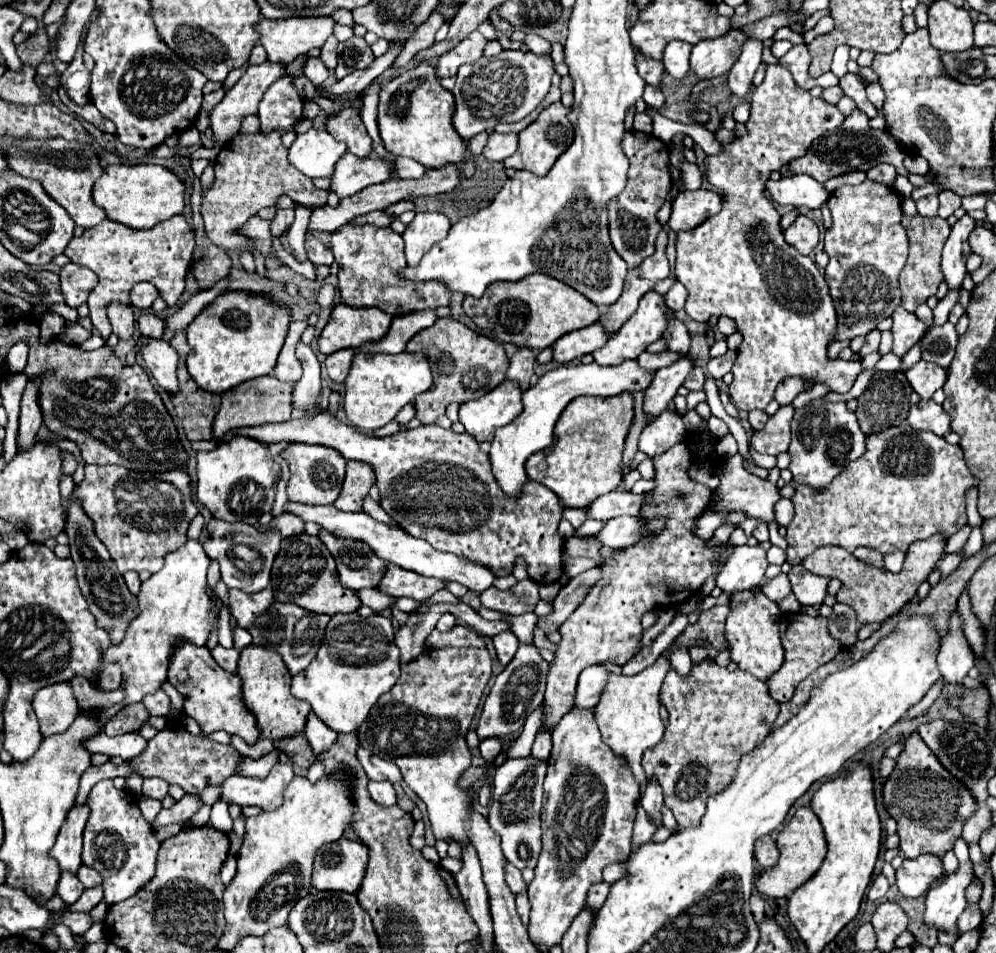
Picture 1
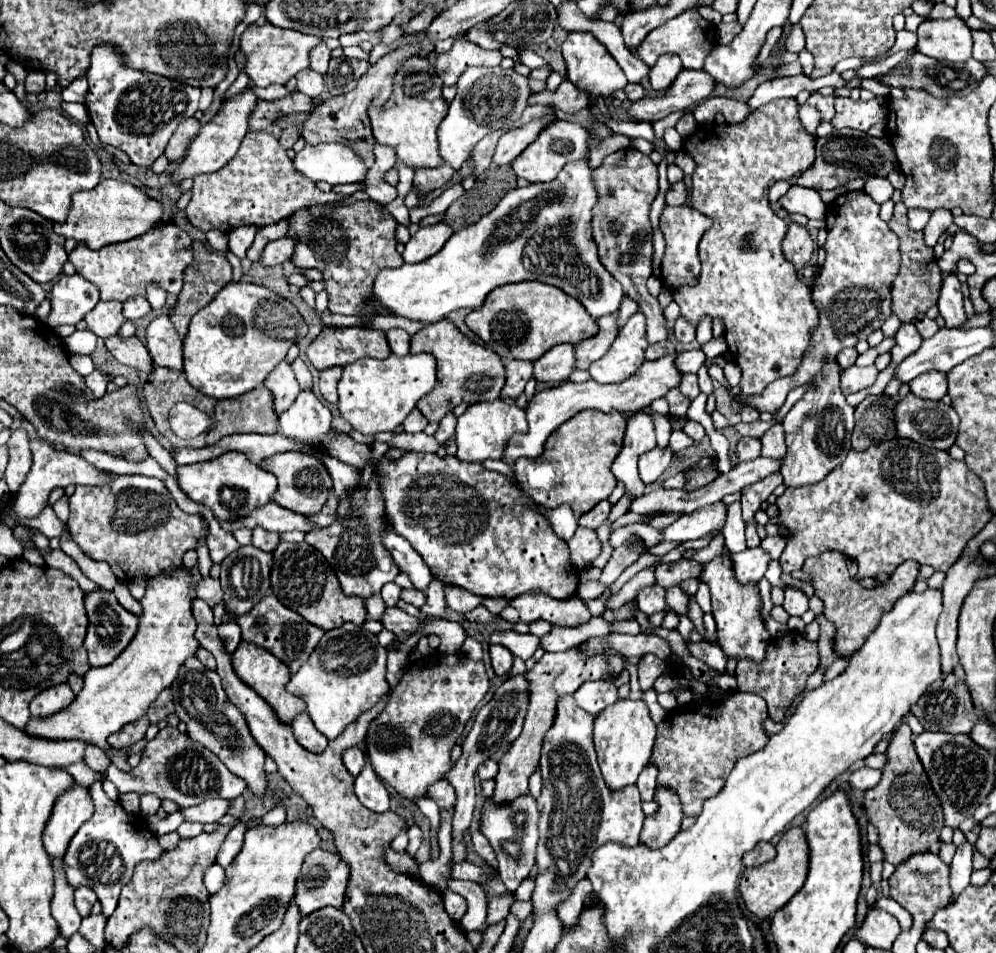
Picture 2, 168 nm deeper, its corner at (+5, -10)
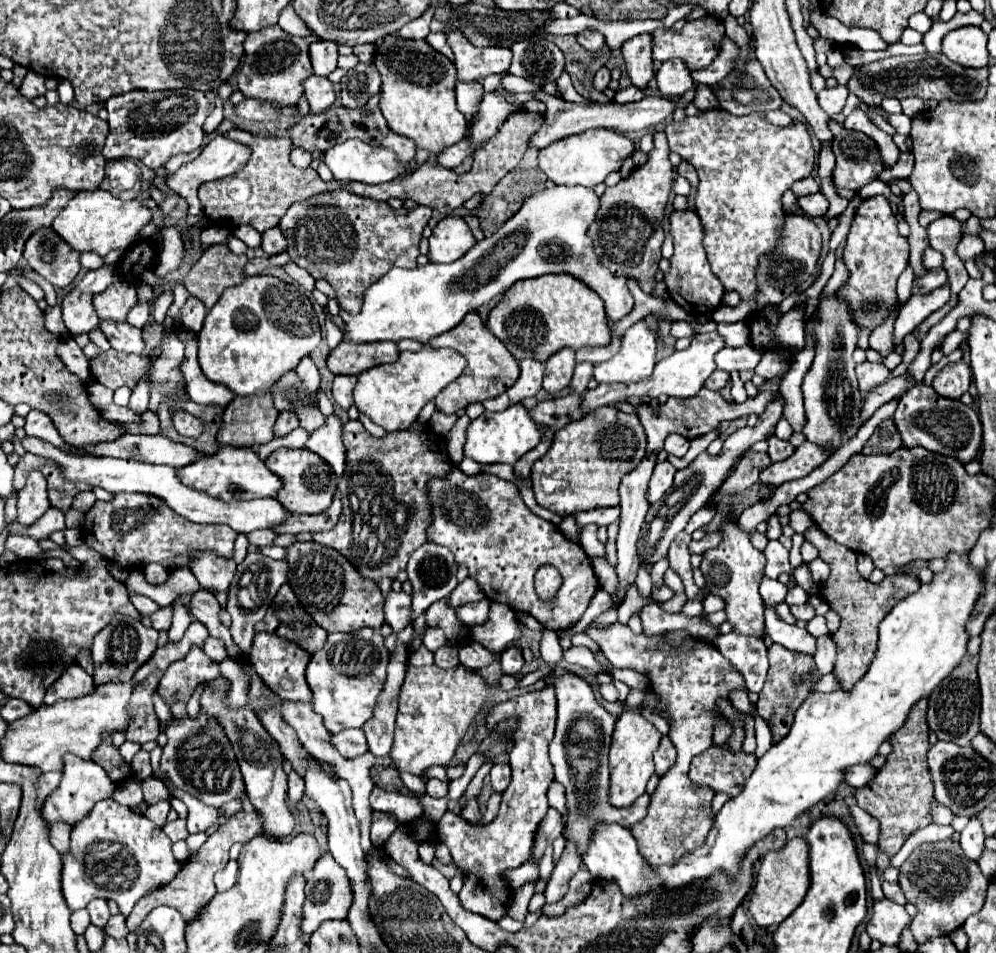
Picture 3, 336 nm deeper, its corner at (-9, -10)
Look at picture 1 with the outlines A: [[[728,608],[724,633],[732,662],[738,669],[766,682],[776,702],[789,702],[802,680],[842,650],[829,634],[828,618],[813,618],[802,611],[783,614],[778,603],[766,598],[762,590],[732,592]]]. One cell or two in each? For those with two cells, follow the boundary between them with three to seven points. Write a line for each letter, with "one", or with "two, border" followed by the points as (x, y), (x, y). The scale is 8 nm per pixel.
A: two, border (783, 614), (777, 620), (783, 660), (767, 682)

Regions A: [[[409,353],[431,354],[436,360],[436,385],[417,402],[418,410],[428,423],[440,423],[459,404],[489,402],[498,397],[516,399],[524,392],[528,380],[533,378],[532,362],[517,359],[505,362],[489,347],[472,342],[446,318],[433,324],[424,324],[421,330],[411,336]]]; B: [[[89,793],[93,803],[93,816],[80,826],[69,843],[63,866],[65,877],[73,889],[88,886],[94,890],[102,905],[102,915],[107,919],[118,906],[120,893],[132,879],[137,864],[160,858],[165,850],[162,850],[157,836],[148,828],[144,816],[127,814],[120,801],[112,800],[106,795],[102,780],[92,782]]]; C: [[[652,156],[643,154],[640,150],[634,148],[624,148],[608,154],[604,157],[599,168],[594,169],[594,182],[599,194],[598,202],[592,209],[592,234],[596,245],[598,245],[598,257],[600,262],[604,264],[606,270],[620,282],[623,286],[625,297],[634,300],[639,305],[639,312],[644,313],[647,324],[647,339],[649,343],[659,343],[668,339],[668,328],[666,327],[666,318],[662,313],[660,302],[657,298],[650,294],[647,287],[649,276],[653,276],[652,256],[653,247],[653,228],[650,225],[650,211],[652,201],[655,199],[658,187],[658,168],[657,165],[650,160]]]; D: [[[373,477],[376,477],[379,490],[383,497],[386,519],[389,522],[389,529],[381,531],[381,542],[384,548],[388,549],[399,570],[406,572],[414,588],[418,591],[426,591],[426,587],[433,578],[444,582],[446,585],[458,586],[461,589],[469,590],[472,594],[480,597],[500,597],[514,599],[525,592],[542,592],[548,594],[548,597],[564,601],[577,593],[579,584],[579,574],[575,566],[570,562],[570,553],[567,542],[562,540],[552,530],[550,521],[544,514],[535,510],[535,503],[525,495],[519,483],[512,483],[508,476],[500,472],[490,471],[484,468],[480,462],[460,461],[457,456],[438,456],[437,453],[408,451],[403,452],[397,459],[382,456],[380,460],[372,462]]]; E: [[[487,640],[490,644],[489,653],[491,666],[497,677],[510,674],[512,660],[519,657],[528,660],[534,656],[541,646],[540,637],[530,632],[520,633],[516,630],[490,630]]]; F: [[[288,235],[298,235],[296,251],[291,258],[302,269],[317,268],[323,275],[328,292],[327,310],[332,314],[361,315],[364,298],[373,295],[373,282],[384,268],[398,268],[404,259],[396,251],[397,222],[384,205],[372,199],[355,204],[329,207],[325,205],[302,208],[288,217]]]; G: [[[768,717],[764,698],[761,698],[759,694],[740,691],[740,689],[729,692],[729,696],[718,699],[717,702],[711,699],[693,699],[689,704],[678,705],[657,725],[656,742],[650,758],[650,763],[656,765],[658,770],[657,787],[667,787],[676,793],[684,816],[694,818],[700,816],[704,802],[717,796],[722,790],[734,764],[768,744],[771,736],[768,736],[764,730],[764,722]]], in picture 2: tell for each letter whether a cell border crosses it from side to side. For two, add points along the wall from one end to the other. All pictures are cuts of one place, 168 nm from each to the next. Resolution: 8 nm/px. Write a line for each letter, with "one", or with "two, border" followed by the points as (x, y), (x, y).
A: two, border (506, 362), (504, 365), (505, 381), (501, 388), (501, 396)
B: one
C: one
D: two, border (389, 528), (401, 535), (409, 543), (422, 558), (433, 577)
E: two, border (490, 645), (492, 643), (499, 643), (514, 656)
F: one
G: one

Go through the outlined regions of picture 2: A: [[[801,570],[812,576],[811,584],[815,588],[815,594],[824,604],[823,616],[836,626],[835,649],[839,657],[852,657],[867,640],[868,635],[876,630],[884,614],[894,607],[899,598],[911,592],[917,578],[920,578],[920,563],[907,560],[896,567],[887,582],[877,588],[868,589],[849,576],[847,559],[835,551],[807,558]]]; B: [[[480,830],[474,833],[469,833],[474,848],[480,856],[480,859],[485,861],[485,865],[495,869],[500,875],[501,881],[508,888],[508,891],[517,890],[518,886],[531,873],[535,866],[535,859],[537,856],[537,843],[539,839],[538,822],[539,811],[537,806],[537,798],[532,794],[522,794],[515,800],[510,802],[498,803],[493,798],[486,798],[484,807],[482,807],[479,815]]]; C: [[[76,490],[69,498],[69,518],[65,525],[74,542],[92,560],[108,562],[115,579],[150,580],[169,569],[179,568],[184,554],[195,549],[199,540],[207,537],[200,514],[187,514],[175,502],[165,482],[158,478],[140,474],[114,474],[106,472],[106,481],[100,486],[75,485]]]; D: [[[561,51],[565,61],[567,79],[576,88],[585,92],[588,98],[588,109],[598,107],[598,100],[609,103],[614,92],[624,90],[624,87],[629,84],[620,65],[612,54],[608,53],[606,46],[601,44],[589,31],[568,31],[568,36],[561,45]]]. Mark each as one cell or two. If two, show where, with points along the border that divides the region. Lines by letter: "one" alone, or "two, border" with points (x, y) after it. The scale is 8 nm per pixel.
A: one
B: two, border (479, 830), (489, 841), (489, 845), (495, 853), (496, 869)
C: one
D: one

